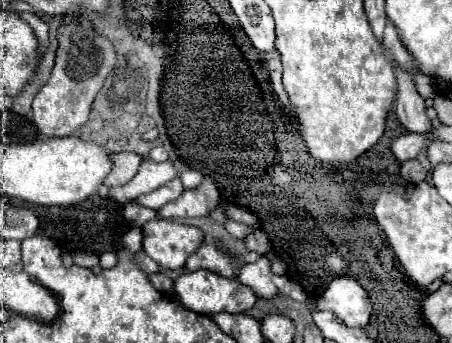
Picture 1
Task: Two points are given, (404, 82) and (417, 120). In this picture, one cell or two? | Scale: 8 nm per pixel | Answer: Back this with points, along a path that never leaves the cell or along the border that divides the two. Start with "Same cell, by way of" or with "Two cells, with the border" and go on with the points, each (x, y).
Same cell, by way of (410, 102)

